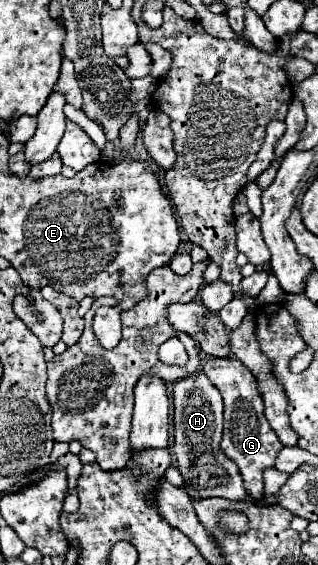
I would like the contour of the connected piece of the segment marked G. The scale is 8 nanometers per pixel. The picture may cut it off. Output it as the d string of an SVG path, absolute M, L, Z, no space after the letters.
M208 358L202 372L210 378L210 382L220 390L224 398L224 438L220 448L230 460L238 464L248 494L254 500L262 500L262 472L266 466L274 466L274 458L282 450L282 444L264 418L264 404L258 392L258 384L252 372L236 358Z

